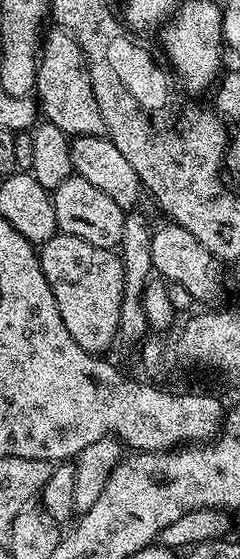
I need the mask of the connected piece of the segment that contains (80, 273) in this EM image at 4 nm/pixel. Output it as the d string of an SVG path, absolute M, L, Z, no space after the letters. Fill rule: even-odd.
M56 232L51 239L38 247L41 272L45 272L45 280L49 280L49 288L53 288L53 300L57 300L57 312L61 312L61 320L65 320L65 328L69 328L69 336L85 348L90 354L106 355L107 349L117 342L119 333L119 317L123 303L123 260L115 250L102 250L77 236L69 236Z

